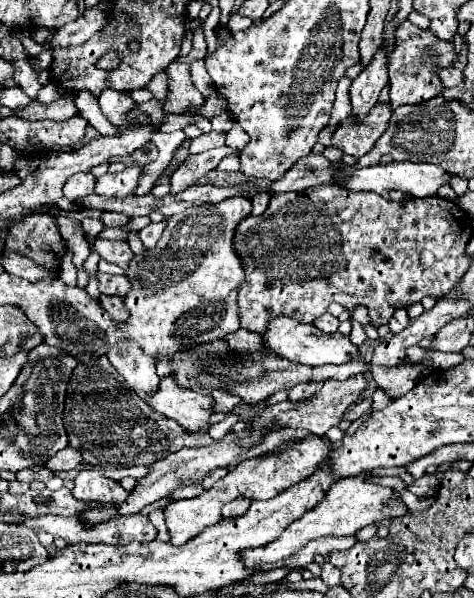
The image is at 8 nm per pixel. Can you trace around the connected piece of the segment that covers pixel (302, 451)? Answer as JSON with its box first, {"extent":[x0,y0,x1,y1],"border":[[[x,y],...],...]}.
{"extent":[166,435,330,545],"border":[[[306,435],[302,439],[294,439],[292,445],[286,445],[286,449],[280,449],[280,453],[268,453],[262,457],[252,457],[240,465],[236,465],[226,477],[216,481],[210,489],[206,489],[202,495],[192,497],[192,499],[180,499],[172,501],[166,509],[166,527],[170,531],[170,543],[172,545],[184,545],[192,537],[196,537],[202,529],[208,525],[218,523],[220,509],[224,503],[236,499],[236,497],[252,497],[252,499],[272,499],[280,491],[288,489],[290,485],[304,481],[304,477],[310,477],[314,469],[318,469],[324,459],[330,455],[330,441],[328,437],[320,435]]]}

